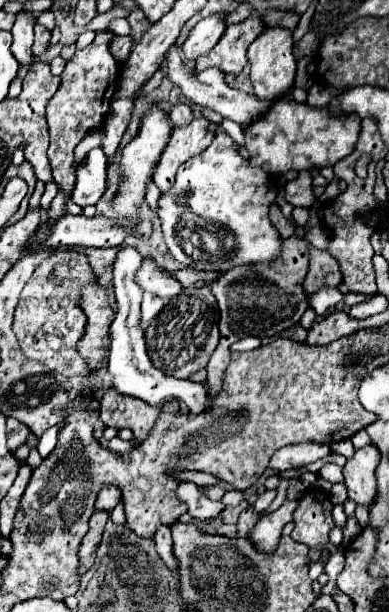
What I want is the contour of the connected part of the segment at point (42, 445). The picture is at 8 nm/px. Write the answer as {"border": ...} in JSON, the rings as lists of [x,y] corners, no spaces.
{"border":[[[53,426],[53,428],[49,428],[43,436],[41,436],[41,440],[39,440],[39,446],[37,446],[37,450],[39,450],[39,454],[41,454],[41,458],[45,458],[45,456],[49,456],[49,452],[55,448],[55,444],[57,444],[57,434],[59,434],[59,430],[61,430],[61,426]]]}

